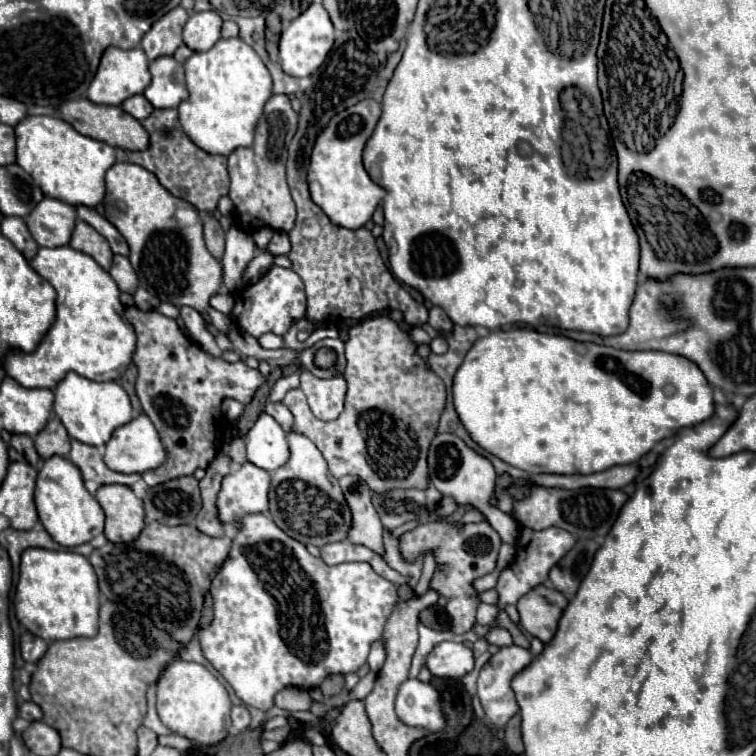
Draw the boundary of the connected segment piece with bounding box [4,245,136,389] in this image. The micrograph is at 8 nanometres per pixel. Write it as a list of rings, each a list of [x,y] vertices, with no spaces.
[[[42,247],[38,255],[32,259],[32,267],[38,275],[42,275],[54,289],[56,289],[56,321],[52,323],[50,331],[38,345],[34,353],[10,353],[4,359],[6,373],[16,379],[24,387],[44,387],[54,389],[68,371],[76,371],[78,375],[92,379],[92,381],[116,381],[124,375],[128,365],[132,363],[132,355],[136,351],[136,331],[130,323],[126,323],[124,307],[120,303],[120,289],[116,281],[104,271],[90,255],[80,253],[72,247]]]

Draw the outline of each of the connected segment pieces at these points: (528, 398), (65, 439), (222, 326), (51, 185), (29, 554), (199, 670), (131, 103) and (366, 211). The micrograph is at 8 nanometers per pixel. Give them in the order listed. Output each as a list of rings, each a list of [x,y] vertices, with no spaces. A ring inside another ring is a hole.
[[[496,329],[466,353],[452,385],[454,409],[476,445],[504,463],[534,473],[596,473],[614,465],[636,463],[664,437],[704,423],[714,413],[712,391],[696,365],[660,351],[622,351],[596,343],[578,343],[530,329]]]
[[[54,415],[48,421],[48,425],[34,437],[34,441],[36,441],[36,451],[42,459],[50,459],[52,455],[66,457],[70,453],[70,437],[60,419]]]
[[[210,309],[210,311],[208,311],[208,315],[210,315],[210,319],[212,319],[212,325],[214,325],[222,335],[228,335],[230,317],[228,317],[228,315],[224,315],[224,313],[220,313],[220,311],[216,311],[216,309]]]
[[[50,115],[26,117],[14,129],[18,143],[16,163],[32,175],[46,197],[84,207],[96,207],[104,199],[104,175],[116,163],[116,149],[112,145],[80,135],[66,121]]]
[[[26,549],[20,563],[20,579],[14,595],[18,621],[34,635],[56,641],[74,637],[94,637],[98,633],[100,589],[96,573],[84,555],[72,551]]]
[[[182,659],[172,661],[158,681],[156,697],[158,697],[156,701],[158,715],[170,731],[190,741],[198,741],[202,745],[216,745],[228,735],[228,721],[232,707],[230,695],[226,687],[204,665],[188,663]]]
[[[134,95],[134,97],[130,97],[130,99],[126,99],[126,101],[122,103],[122,109],[124,109],[126,113],[130,113],[134,119],[142,121],[142,119],[146,119],[146,117],[152,113],[154,107],[148,103],[148,99],[146,99],[144,95]]]
[[[364,99],[336,113],[316,137],[308,169],[308,189],[312,201],[328,215],[328,219],[334,225],[346,229],[364,227],[372,219],[378,203],[386,195],[384,189],[376,185],[362,167],[362,149],[370,139],[378,119],[380,103],[376,103],[374,99]]]

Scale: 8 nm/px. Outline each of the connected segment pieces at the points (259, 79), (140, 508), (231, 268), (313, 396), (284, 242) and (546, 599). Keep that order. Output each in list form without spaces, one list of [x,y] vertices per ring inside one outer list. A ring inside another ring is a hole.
[[[220,39],[210,51],[194,53],[186,63],[188,101],[180,103],[184,133],[206,153],[230,155],[238,147],[250,147],[264,103],[272,97],[272,77],[258,53],[242,39]]]
[[[102,485],[96,501],[106,513],[104,535],[112,543],[132,543],[144,529],[144,505],[126,485]]]
[[[232,223],[230,229],[226,231],[226,251],[222,257],[224,287],[230,293],[242,287],[242,283],[244,283],[242,273],[254,255],[256,255],[256,245],[254,245],[252,237]]]
[[[302,371],[300,373],[300,389],[304,391],[308,405],[318,419],[330,421],[342,413],[344,395],[346,395],[344,377],[318,379],[312,373]]]
[[[276,231],[266,251],[272,253],[272,255],[288,255],[288,253],[290,253],[290,241],[288,241],[288,235]]]
[[[536,585],[518,601],[520,625],[544,645],[552,641],[568,599],[550,585]]]

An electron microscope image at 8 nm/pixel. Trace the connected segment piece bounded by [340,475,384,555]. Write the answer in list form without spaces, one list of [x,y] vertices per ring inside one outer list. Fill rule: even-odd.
[[[344,475],[344,477],[340,477],[340,487],[342,487],[344,497],[354,515],[348,539],[352,543],[366,545],[368,549],[376,551],[378,555],[384,555],[384,543],[382,543],[384,527],[372,505],[368,485],[364,485],[364,481],[360,481],[360,477],[356,477],[356,475]]]

